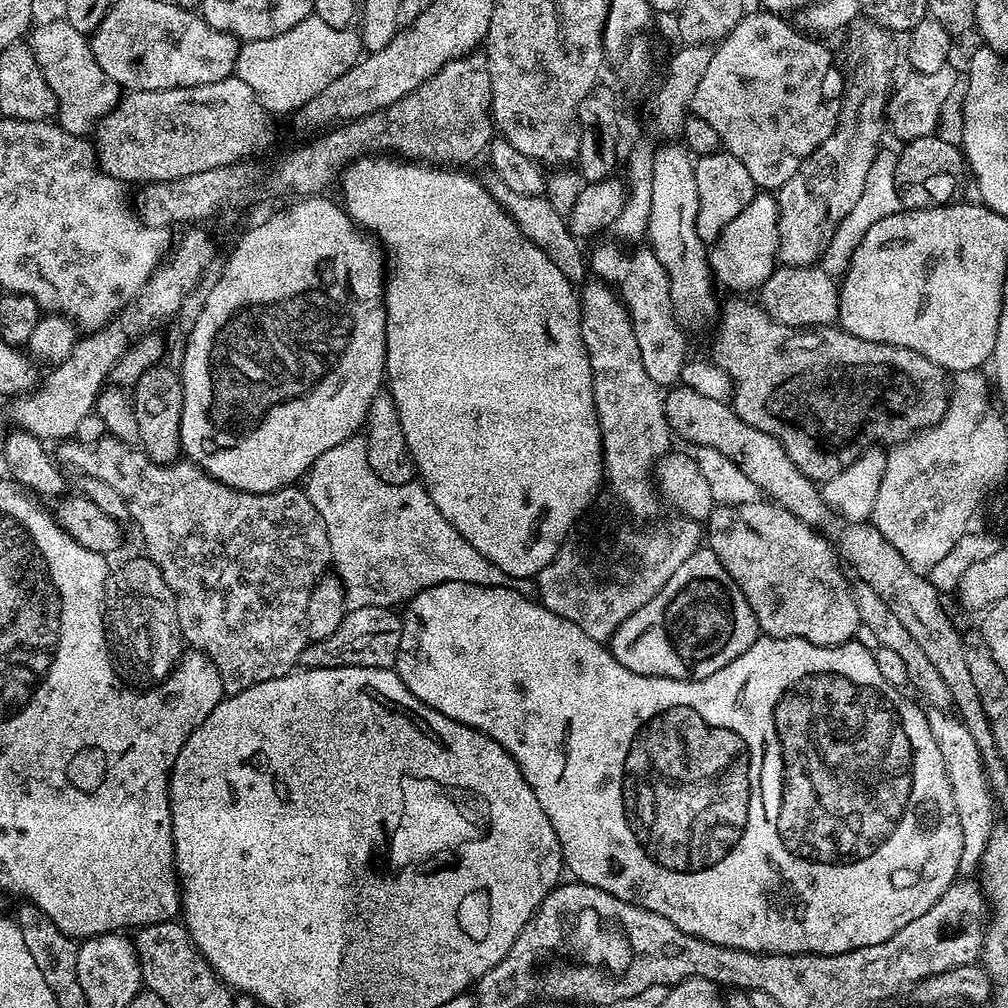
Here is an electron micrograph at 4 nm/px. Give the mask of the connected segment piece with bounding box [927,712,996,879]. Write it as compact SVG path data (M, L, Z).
M932 712L927 715L933 735L940 744L944 764L947 766L948 780L951 782L951 792L958 809L958 818L962 824L963 848L959 859L957 875L961 879L971 879L978 870L986 842L996 825L992 798L994 798L987 773L983 766L980 751L977 748L976 737L969 734L963 723L955 717L948 717L944 712Z

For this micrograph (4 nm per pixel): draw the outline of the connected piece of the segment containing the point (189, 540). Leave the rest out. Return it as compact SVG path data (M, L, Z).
M115 438L105 439L97 448L91 448L88 444L72 444L76 442L61 443L59 445L61 462L59 461L59 463L61 465L73 464L78 471L85 472L83 474L85 477L106 482L106 486L114 486L114 490L118 490L118 494L122 494L122 498L128 504L131 521L135 521L140 526L140 532L144 535L145 542L148 543L147 559L153 560L158 566L166 586L170 586L172 597L176 600L176 619L183 643L189 649L207 656L210 662L214 662L214 666L222 678L225 693L233 696L250 686L270 682L274 678L278 678L282 674L282 670L295 665L299 661L304 645L309 643L306 630L306 606L310 602L310 594L321 575L327 573L332 564L332 547L326 534L326 522L322 522L318 510L314 510L307 491L300 489L299 492L299 487L289 486L279 488L277 492L239 492L236 488L221 484L219 480L213 480L211 476L201 472L191 462L177 462L169 466L155 464L144 455L143 451L133 450L129 445L123 444Z

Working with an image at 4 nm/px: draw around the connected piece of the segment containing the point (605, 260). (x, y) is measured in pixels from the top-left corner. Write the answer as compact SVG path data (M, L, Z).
M606 248L596 249L590 254L590 266L601 279L613 282L618 276L618 266L622 266L618 294L621 303L628 311L634 334L638 341L639 354L642 356L643 369L649 374L657 387L668 388L679 379L684 363L687 361L685 333L676 323L669 298L669 280L665 268L650 248L638 250L631 255L614 254Z

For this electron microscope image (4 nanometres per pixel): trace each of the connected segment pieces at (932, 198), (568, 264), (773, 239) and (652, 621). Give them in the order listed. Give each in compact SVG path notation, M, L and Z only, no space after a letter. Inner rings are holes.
M933 134L930 136L923 136L922 138L918 138L917 140L909 140L907 141L907 143L903 145L903 147L904 149L902 150L899 149L898 155L896 157L896 169L894 170L894 182L898 186L898 198L900 199L901 205L903 205L905 209L915 210L918 208L935 208L937 206L943 206L949 203L949 201L951 201L953 197L955 197L952 195L955 194L956 187L959 186L960 179L963 178L964 172L966 176L966 157L963 151L961 151L959 147L950 145L948 144L948 142L944 142L938 134Z
M499 179L490 180L486 184L490 195L508 213L508 217L516 223L520 233L538 250L542 250L542 254L546 254L546 258L550 258L550 262L554 262L554 266L558 266L558 270L562 270L562 274L567 280L579 282L584 276L584 266L586 270L586 256L580 253L581 241L569 231L565 217L558 214L558 210L551 204L547 195L515 193Z
M758 194L748 203L746 210L742 210L726 230L722 230L710 248L712 274L717 285L725 284L736 294L748 294L751 288L752 291L759 289L766 278L770 278L778 264L780 231L776 228L777 215L775 195Z
M696 549L674 574L626 622L614 630L610 651L626 670L639 676L665 676L671 680L701 680L722 670L758 639L756 619L748 599L722 566L712 549Z

